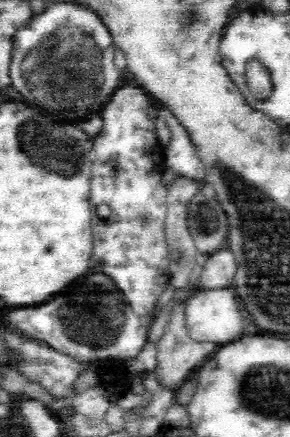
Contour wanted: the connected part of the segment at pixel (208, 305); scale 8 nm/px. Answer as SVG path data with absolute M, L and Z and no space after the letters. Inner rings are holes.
M230 287L196 292L186 302L184 326L190 338L196 342L226 344L238 340L244 332L244 318L240 316L240 298L234 294L234 290L230 290Z

